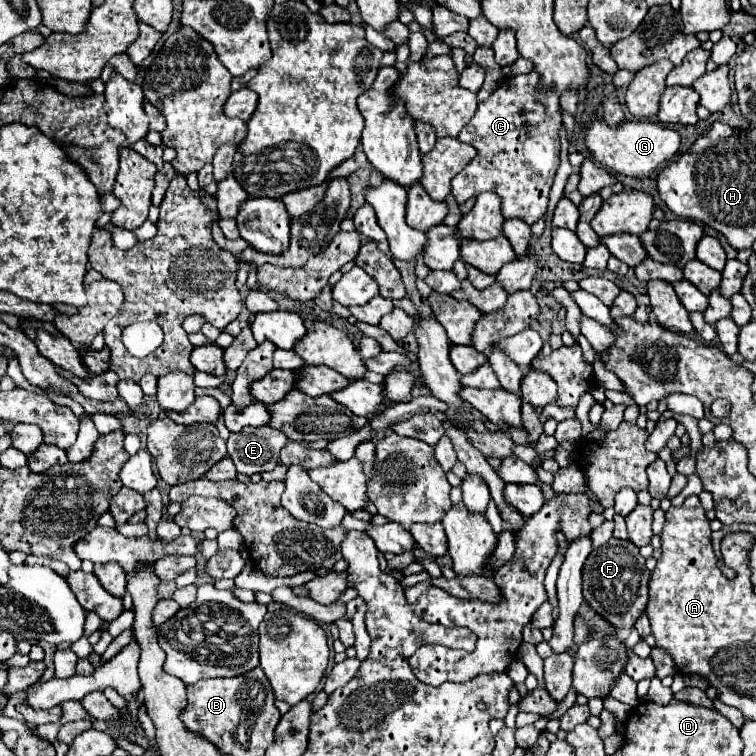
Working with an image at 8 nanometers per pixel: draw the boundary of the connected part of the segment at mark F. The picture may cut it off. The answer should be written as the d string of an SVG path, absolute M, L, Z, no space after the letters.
M611 538L607 544L595 548L583 566L583 596L585 602L603 614L617 628L633 628L635 620L645 612L651 572L645 568L645 558L633 542Z

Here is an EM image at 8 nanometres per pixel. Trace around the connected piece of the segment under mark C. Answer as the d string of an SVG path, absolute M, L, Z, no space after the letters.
M519 74L513 78L503 78L499 88L479 104L473 118L463 126L459 140L475 146L479 152L477 156L453 178L453 196L459 204L469 200L471 196L479 196L485 190L491 190L503 198L503 216L505 218L519 218L527 224L537 222L545 216L549 204L549 190L553 184L553 176L559 166L559 152L561 140L559 130L563 128L561 120L561 106L559 96L543 96L543 100L535 100L535 88L539 86L539 74Z

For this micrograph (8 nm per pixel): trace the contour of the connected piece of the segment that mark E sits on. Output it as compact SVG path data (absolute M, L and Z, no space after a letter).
M267 426L267 428L243 428L235 432L227 440L227 450L231 460L241 474L257 474L273 470L279 464L279 452L287 444L287 436L283 432Z

